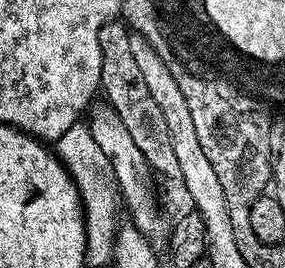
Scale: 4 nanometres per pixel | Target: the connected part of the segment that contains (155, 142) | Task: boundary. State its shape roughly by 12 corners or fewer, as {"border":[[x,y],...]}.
{"border":[[123,21],[100,33],[107,105],[149,167],[180,177],[162,108]]}

